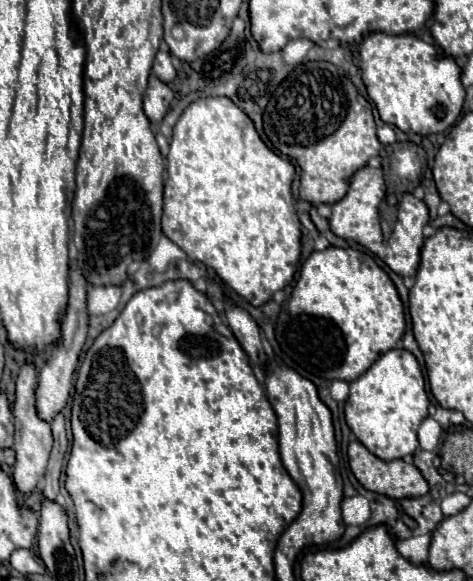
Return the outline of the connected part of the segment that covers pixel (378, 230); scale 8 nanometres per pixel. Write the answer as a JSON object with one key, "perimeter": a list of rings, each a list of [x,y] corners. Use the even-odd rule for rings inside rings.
{"perimeter":[[[360,168],[342,200],[332,204],[330,228],[336,236],[354,240],[374,252],[400,276],[414,276],[414,264],[420,264],[420,248],[424,244],[424,226],[428,224],[428,206],[412,194],[406,194],[394,208],[386,206],[386,184],[382,168]]]}

